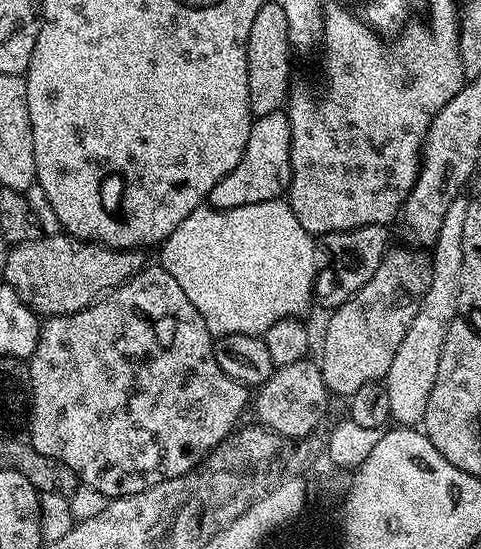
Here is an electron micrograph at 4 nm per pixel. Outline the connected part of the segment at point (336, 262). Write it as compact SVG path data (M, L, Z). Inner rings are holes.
M376 223L354 231L336 231L320 240L319 251L323 258L320 260L317 276L313 282L313 298L318 304L322 303L326 309L343 305L352 295L359 293L359 289L363 289L363 285L367 285L367 281L371 281L371 277L375 277L375 269L379 269L379 265L385 260L391 247L389 235L385 231L388 230L382 224Z

